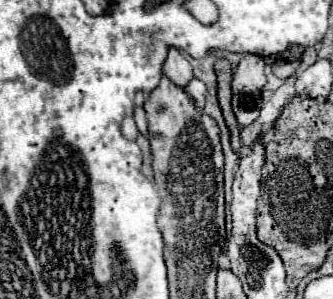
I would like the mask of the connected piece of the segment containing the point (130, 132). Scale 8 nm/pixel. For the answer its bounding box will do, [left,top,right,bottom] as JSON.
[122,116,138,140]

